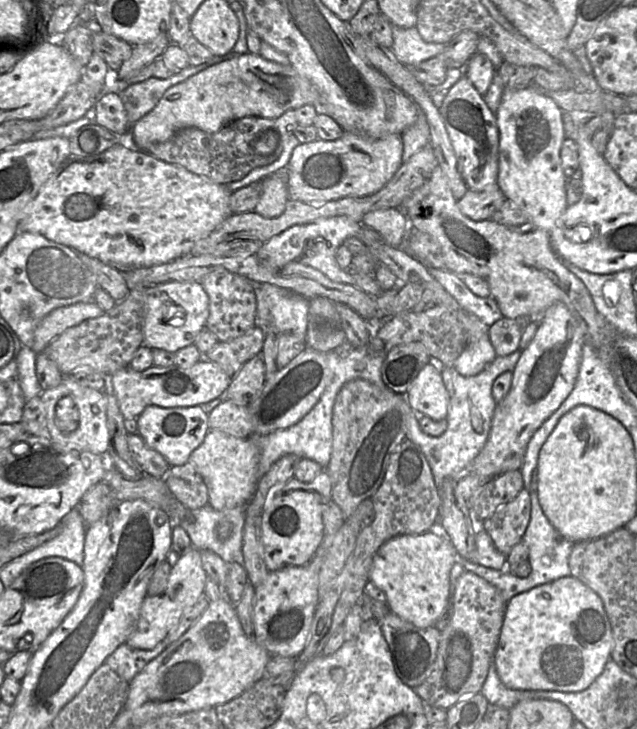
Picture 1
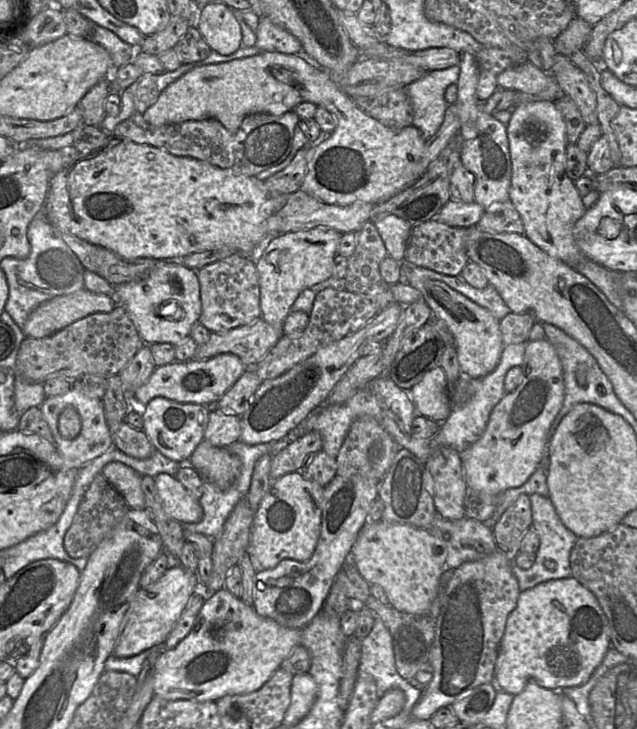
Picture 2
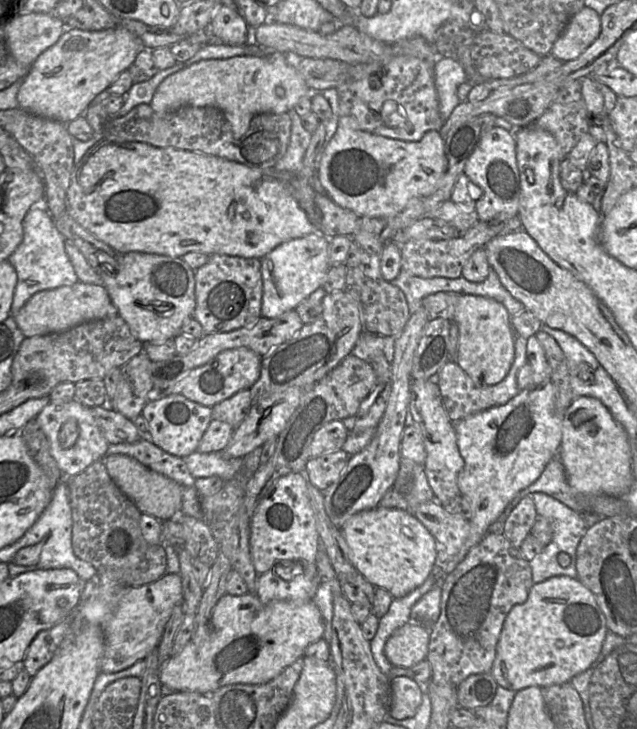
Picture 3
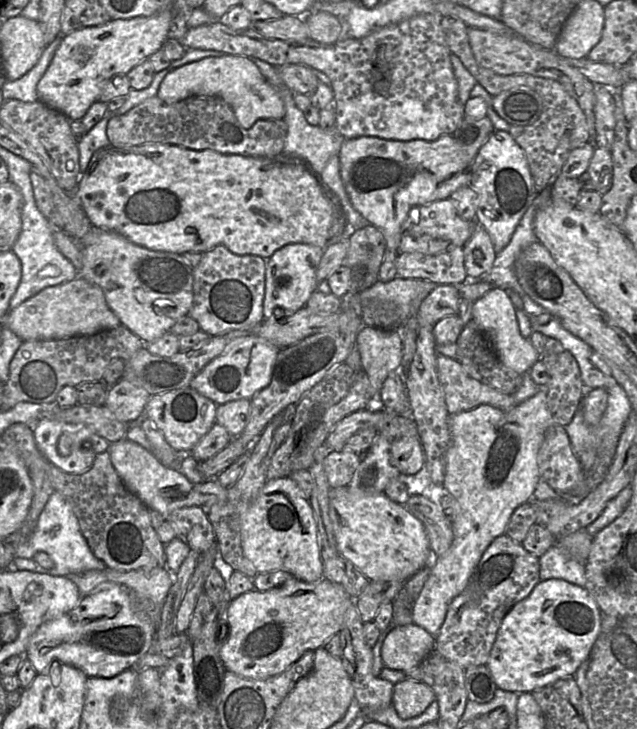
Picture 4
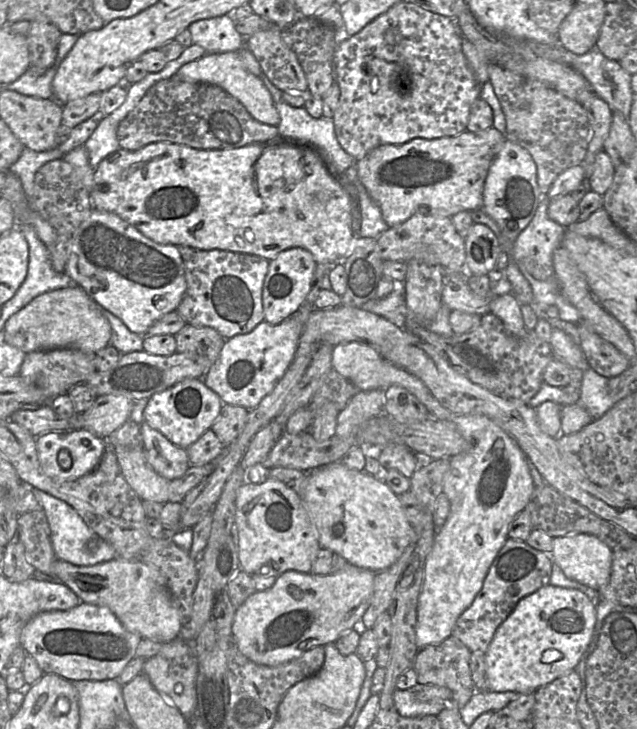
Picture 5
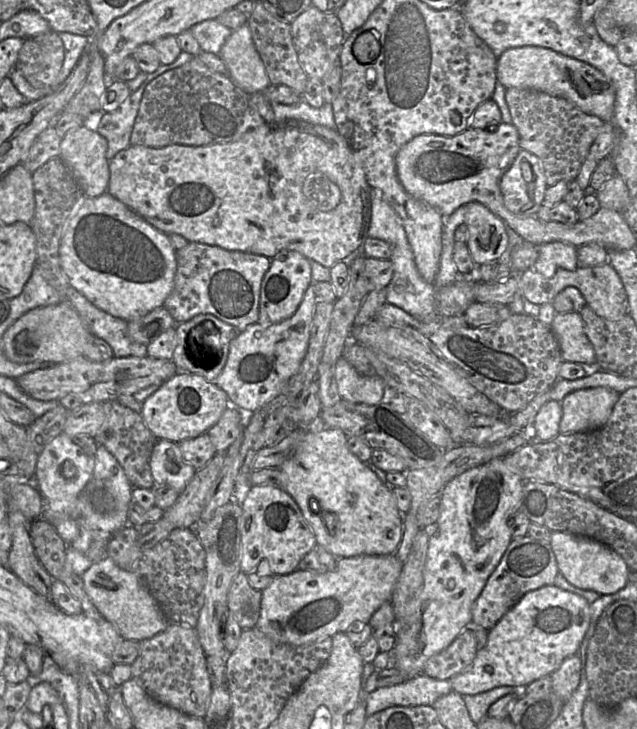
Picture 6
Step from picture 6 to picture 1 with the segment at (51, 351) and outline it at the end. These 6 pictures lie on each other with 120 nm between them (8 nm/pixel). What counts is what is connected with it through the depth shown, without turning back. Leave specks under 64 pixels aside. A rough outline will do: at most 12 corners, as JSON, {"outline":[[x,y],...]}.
{"outline":[[95,301],[52,310],[36,327],[42,352],[66,329],[104,315]]}

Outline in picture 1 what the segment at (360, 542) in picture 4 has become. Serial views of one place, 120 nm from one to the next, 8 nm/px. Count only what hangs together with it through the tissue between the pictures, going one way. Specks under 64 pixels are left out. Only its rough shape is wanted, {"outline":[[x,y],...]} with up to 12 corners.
{"outline":[[433,532],[397,535],[369,581],[428,628],[450,610],[459,556]]}

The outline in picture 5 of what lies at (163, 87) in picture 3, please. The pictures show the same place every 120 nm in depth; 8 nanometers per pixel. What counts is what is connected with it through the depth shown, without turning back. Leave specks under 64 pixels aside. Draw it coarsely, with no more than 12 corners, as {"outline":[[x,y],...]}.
{"outline":[[239,51],[183,65],[186,82],[217,85],[261,123],[280,116],[261,77]]}

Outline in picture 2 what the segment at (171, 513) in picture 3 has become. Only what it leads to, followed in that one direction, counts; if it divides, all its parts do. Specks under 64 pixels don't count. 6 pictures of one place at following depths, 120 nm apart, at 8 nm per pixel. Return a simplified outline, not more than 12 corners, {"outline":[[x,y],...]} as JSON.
{"outline":[[110,462],[103,476],[130,509],[145,509],[140,475]]}

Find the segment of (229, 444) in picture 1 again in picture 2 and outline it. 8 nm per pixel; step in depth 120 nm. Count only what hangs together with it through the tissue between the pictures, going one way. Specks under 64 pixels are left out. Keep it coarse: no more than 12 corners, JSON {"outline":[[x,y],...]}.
{"outline":[[205,440],[188,464],[221,490],[241,470],[236,455]]}

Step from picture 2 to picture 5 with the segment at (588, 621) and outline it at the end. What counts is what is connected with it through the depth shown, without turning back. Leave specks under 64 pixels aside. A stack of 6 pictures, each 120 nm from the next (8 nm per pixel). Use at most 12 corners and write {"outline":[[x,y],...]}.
{"outline":[[542,586],[485,652],[491,692],[535,693],[575,670],[596,602]]}

